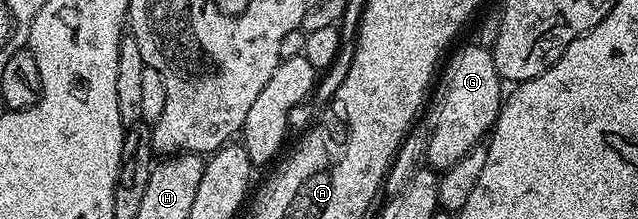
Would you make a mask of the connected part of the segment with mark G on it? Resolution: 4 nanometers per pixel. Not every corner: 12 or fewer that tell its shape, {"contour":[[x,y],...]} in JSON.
{"contour":[[492,50],[446,58],[427,137],[436,171],[490,134],[505,100]]}

